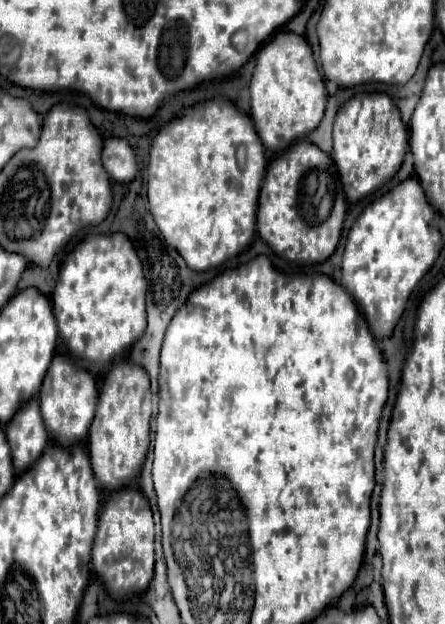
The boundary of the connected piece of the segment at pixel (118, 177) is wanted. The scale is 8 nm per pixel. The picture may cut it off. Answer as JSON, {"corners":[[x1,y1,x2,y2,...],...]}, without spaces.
{"corners":[[106,138,102,148,102,162,110,178,116,182,130,182,136,176,136,156,126,138]]}

